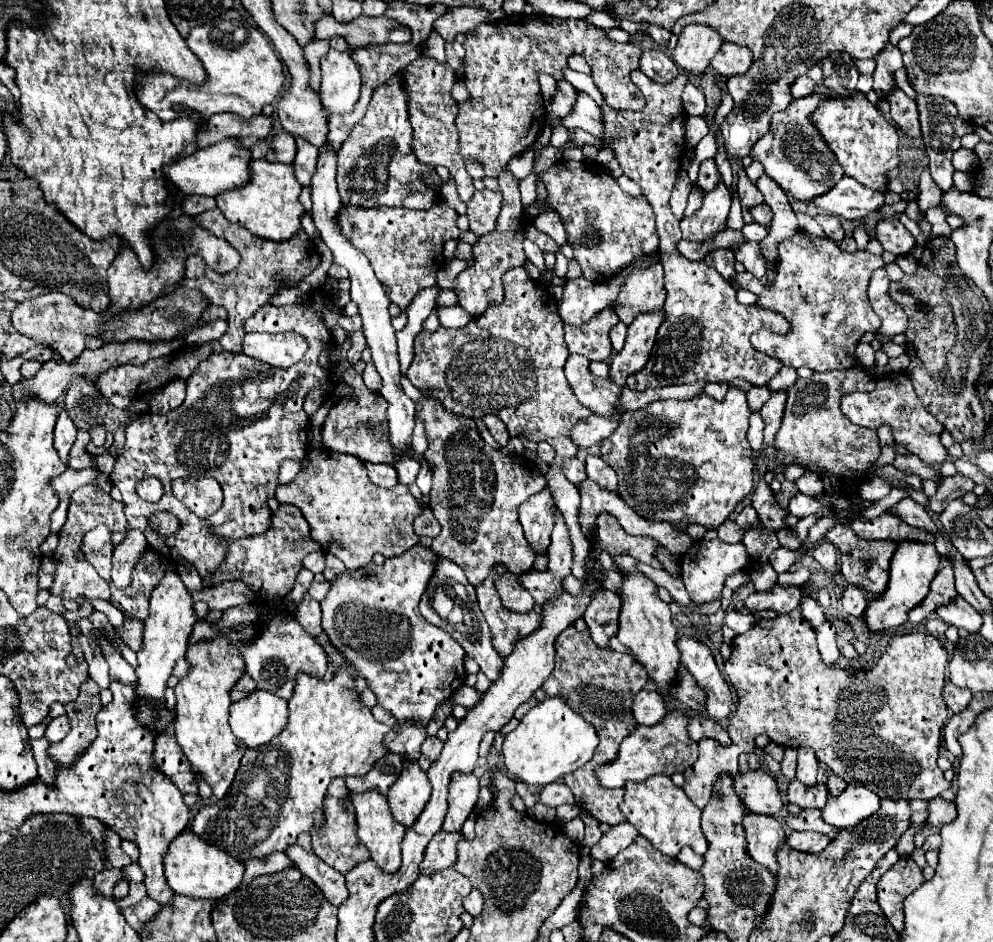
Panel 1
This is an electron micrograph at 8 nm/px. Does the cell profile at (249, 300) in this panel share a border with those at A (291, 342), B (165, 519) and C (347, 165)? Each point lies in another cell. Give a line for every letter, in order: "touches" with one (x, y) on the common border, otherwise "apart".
A: touches (241, 342)
B: apart
C: apart

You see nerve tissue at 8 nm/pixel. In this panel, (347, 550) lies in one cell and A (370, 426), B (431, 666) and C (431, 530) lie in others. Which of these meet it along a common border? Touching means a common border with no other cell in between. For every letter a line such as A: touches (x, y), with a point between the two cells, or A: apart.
A: touches (344, 453)
B: touches (402, 553)
C: touches (412, 524)

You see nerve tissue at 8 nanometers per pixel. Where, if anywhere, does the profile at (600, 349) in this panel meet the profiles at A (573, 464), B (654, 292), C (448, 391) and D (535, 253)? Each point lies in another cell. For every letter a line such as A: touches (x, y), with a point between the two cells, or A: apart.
A: apart
B: touches (616, 314)
C: touches (564, 340)
D: apart

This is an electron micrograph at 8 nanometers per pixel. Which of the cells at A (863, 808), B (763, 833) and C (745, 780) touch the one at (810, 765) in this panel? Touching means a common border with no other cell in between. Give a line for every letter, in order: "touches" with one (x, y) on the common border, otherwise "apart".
A: apart
B: apart
C: apart

